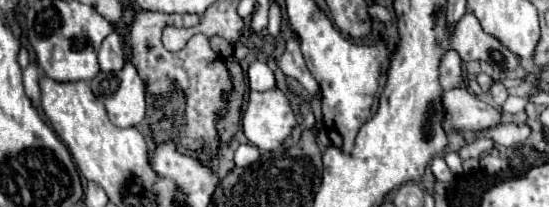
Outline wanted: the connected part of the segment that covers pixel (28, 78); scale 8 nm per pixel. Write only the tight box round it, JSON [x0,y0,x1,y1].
[23,59,39,107]

